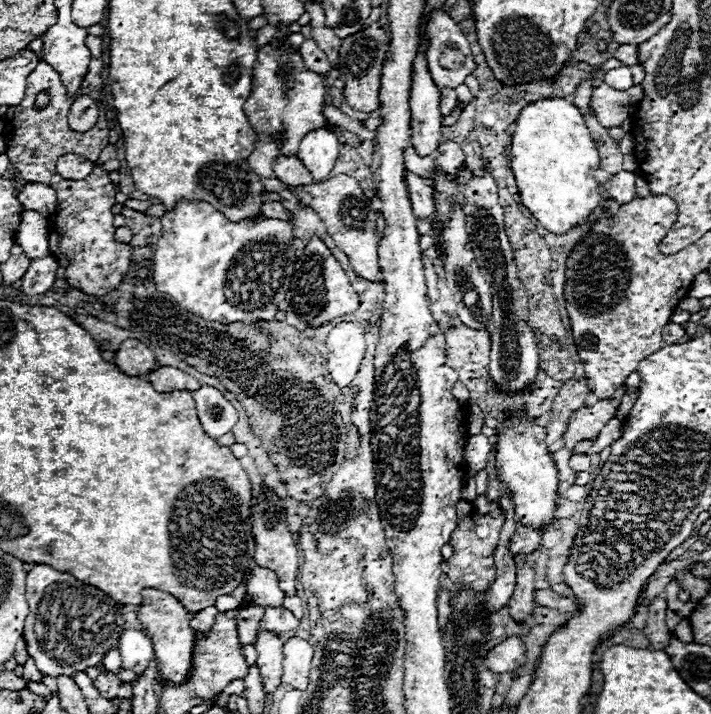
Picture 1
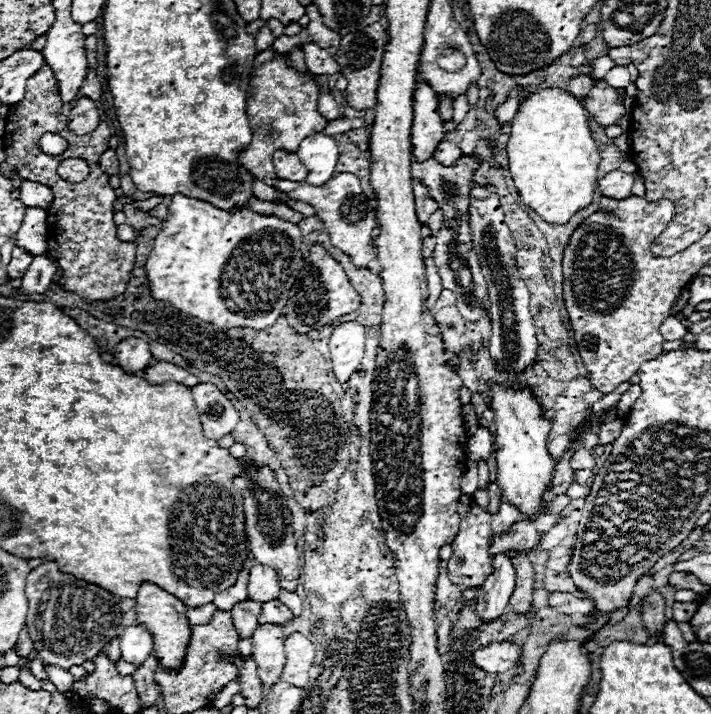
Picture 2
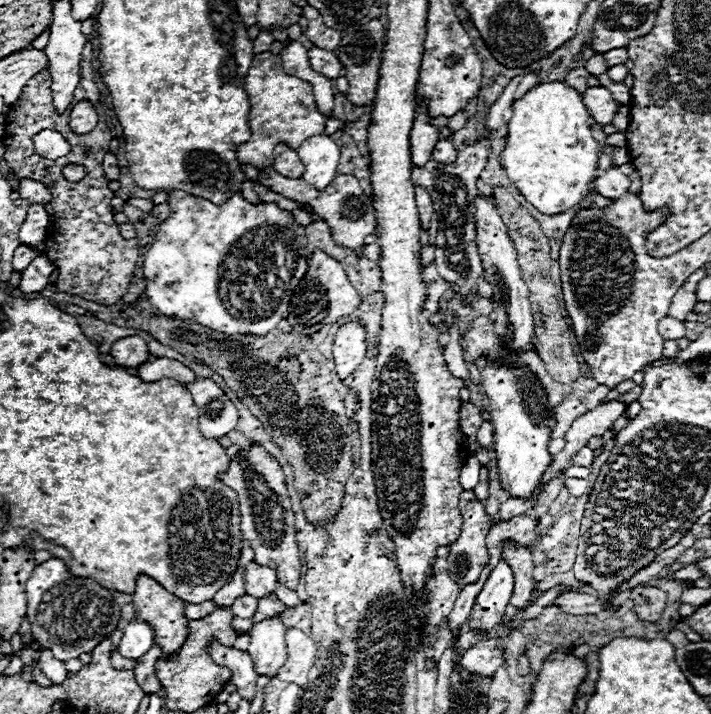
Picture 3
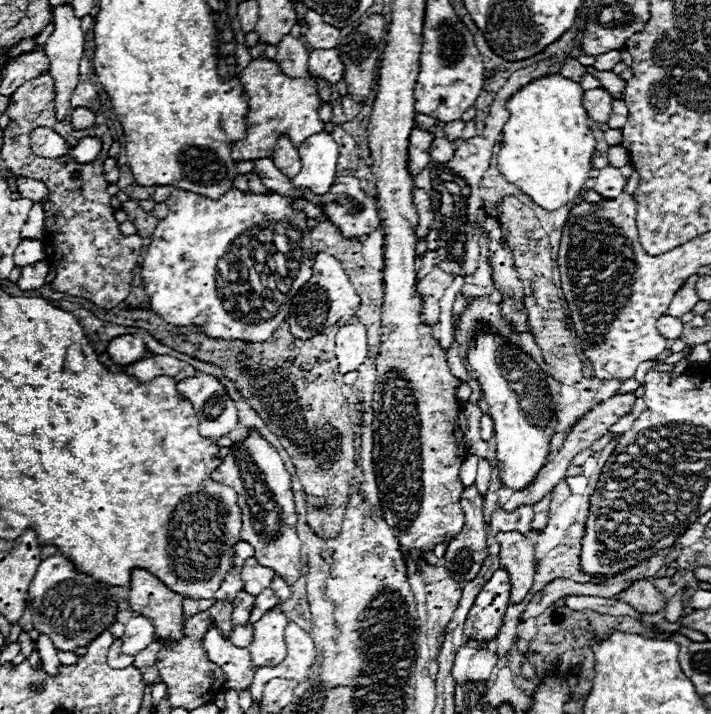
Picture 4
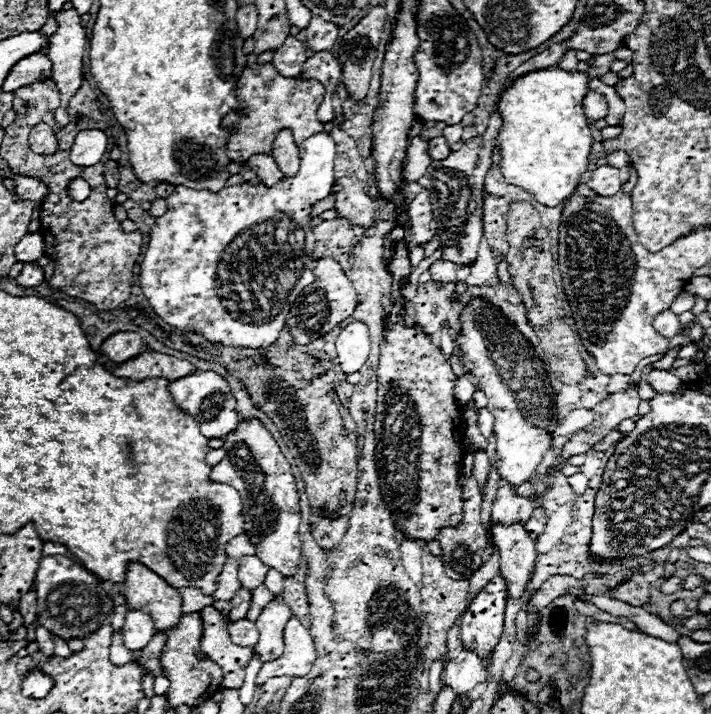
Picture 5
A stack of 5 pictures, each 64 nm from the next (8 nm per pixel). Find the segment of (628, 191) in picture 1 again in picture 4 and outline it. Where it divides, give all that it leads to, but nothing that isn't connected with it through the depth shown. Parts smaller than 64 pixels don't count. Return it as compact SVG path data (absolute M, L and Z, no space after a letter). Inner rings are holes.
M606 166L606 168L598 170L598 174L594 178L594 190L602 198L616 198L618 194L622 194L624 186L626 186L626 178L622 178L620 170L614 166Z

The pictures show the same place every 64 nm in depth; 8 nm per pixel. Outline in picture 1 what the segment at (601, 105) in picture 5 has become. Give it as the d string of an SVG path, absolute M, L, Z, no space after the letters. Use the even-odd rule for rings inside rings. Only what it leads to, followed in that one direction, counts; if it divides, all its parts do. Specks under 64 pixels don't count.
M602 82L592 92L590 108L604 128L614 128L630 116L630 98L626 92L614 90Z

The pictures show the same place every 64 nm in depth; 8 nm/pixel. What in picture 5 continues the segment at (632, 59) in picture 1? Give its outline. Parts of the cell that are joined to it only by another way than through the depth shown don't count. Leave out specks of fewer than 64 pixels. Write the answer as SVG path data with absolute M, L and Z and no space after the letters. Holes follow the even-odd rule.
M600 54L600 56L596 56L596 62L588 68L588 74L596 76L596 78L604 76L610 70L610 62L612 60L614 60L614 54Z

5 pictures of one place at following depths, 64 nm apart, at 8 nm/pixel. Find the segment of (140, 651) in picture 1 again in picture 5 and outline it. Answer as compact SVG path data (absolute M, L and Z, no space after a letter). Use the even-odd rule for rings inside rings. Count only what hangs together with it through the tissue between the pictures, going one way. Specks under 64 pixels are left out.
M130 608L126 614L122 632L124 632L124 644L130 650L142 650L148 644L148 640L152 640L152 636L156 634L156 628L148 612Z

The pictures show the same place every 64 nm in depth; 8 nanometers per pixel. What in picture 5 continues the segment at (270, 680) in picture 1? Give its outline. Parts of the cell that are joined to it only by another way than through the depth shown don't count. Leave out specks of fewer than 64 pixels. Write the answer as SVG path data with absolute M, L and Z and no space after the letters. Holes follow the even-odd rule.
M274 596L274 600L266 604L264 612L260 612L256 620L260 640L254 646L254 652L264 662L276 660L284 652L284 626L290 620L290 616L290 606L282 600L282 596Z

